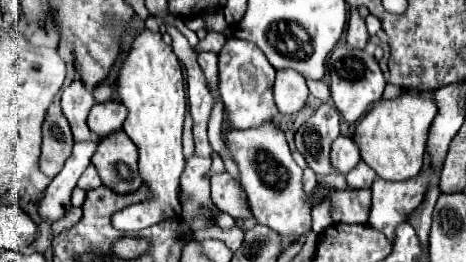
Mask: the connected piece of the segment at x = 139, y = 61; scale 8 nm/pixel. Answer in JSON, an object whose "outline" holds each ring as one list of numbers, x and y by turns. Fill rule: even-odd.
{"outline":[[143,28,131,42,119,76,117,76,117,94,121,104,129,110,127,120,123,122,125,134,139,148,139,172,143,182,149,186,153,198,143,204,133,204,115,212,111,216,111,226,121,232,137,232,144,228,181,214,179,204,179,176,185,166,185,156,181,150,181,132,183,116,187,110,183,70,173,48,163,42,159,32]]}

